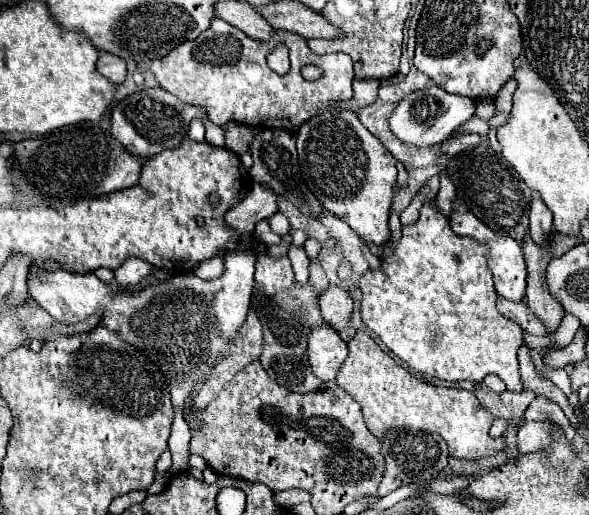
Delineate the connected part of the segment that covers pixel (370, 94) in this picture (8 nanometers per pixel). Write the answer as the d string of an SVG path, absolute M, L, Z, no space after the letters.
M364 79L364 81L354 81L354 97L350 101L334 101L332 107L338 109L358 109L374 103L374 97L378 93L380 81L374 79Z

